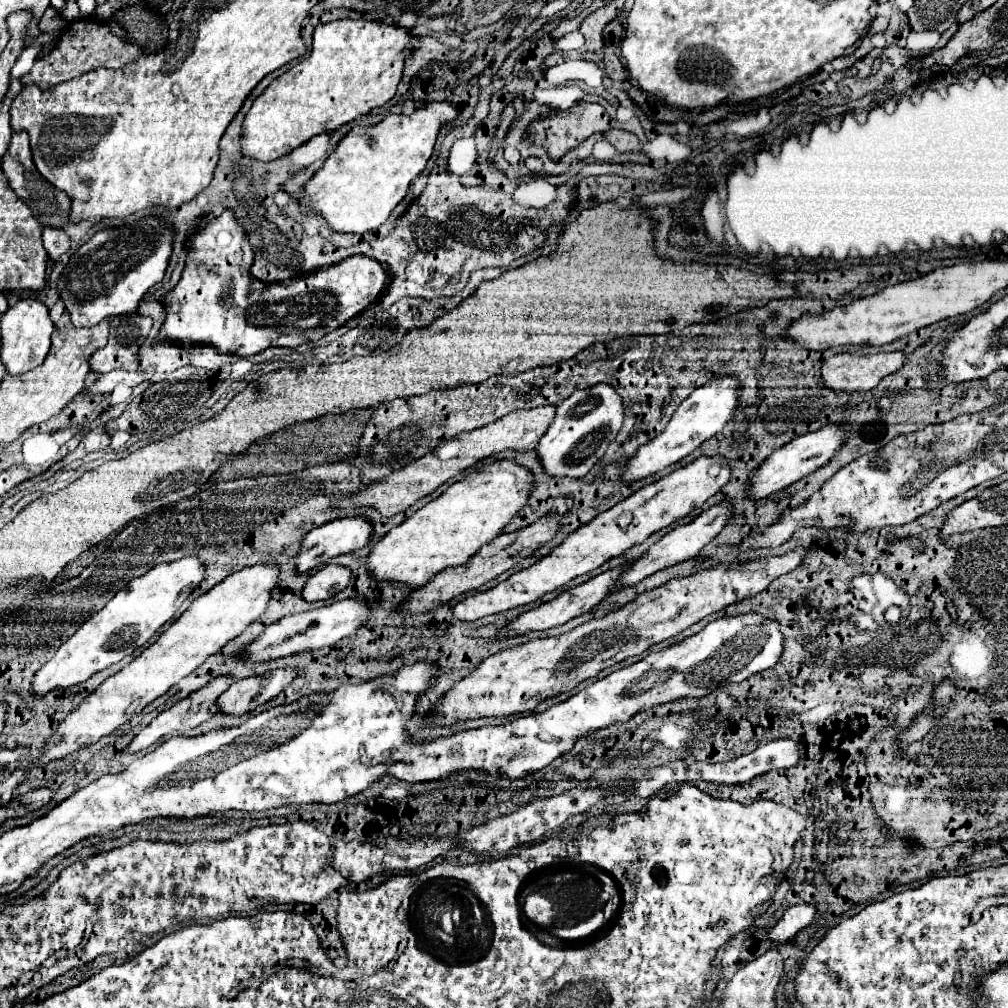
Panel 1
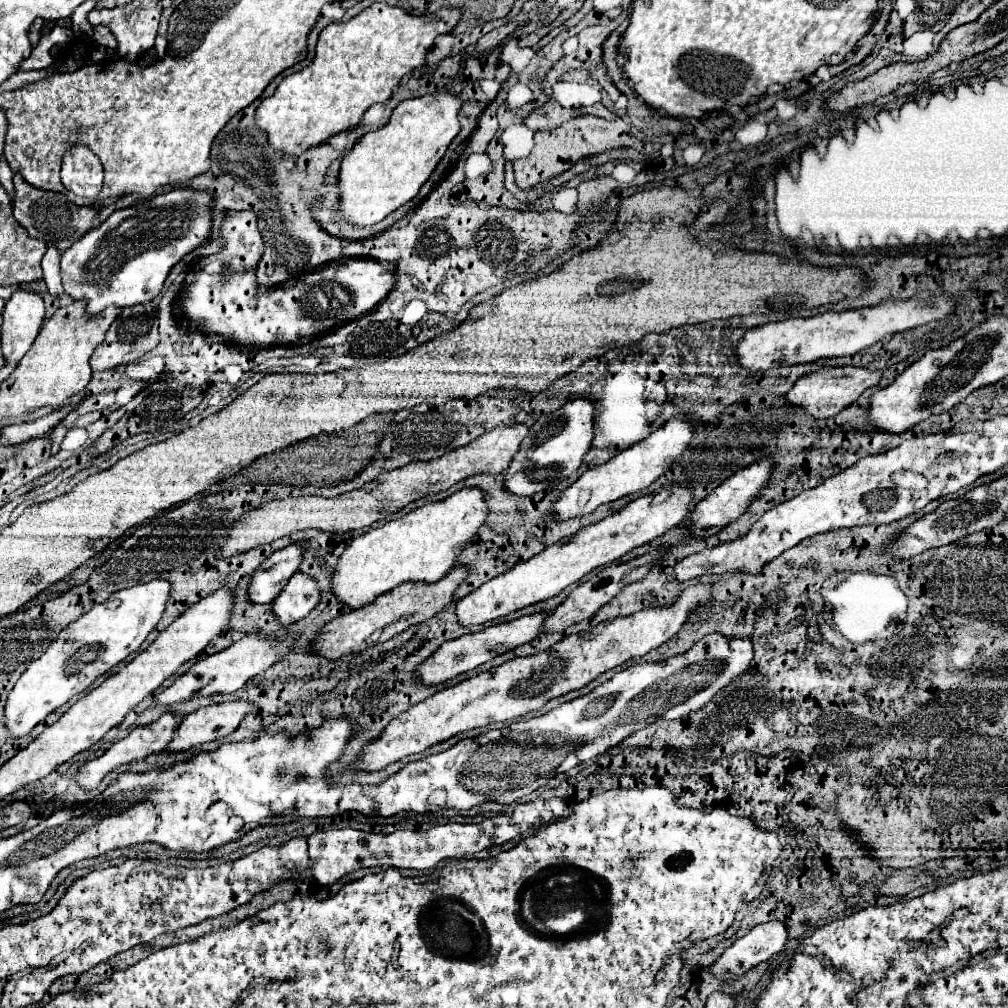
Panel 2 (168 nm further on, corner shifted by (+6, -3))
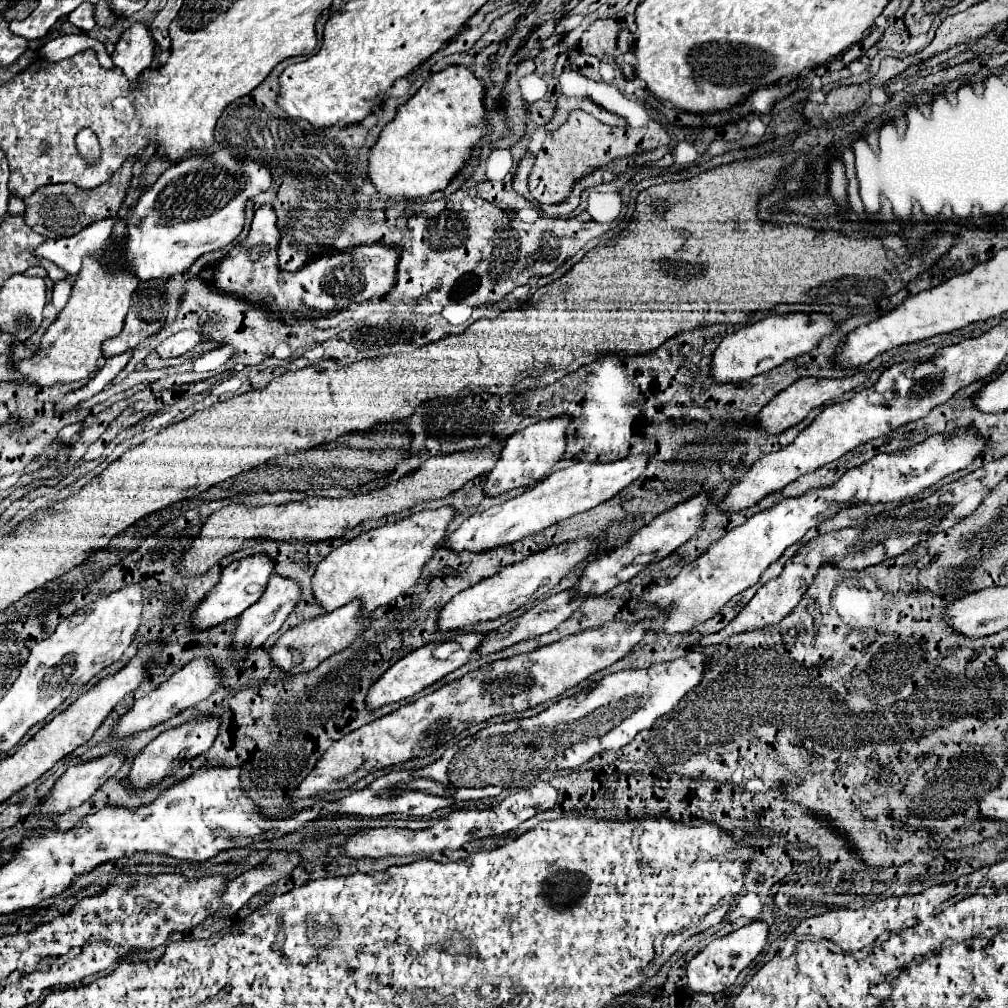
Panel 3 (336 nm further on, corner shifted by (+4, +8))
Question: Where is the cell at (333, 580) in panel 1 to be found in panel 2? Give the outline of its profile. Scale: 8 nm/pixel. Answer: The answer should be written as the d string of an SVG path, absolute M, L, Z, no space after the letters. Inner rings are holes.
M296 572L288 580L286 588L272 602L272 608L274 608L274 614L278 616L278 622L288 626L308 616L308 612L318 606L320 598L322 596L320 596L318 582L312 576L306 576L304 572Z

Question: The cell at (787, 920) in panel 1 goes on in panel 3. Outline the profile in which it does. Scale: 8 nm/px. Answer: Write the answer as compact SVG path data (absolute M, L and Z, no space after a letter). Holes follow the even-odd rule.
M752 921L750 925L732 931L726 937L714 939L706 947L702 947L686 965L686 977L688 977L688 989L694 993L716 993L726 987L730 987L742 969L746 969L752 959L762 951L762 947L768 941L768 925L760 921Z

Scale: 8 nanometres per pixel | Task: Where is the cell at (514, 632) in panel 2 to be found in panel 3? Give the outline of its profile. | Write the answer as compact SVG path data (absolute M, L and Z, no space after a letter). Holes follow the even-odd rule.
M462 633L462 635L456 635L454 641L460 645L460 649L456 653L452 653L448 659L436 659L434 657L434 643L430 645L424 645L416 651L412 651L410 655L402 657L400 661L396 661L368 691L368 697L366 697L366 707L368 711L374 711L378 707L384 707L384 705L390 705L390 703L396 703L396 701L402 701L406 697L412 697L416 695L418 691L422 691L424 687L430 687L434 685L436 681L440 681L444 675L452 673L454 669L462 667L464 663L468 663L468 657L472 655L472 649L476 649L476 645L480 645L480 637L482 633Z

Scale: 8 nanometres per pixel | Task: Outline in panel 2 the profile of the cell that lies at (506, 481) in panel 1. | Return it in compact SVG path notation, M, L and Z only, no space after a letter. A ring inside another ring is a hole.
M464 486L462 490L454 492L446 500L440 502L428 502L422 508L416 508L408 512L406 516L392 520L384 526L370 528L366 534L354 538L344 554L340 556L340 562L334 572L334 594L352 608L362 608L370 602L374 602L380 594L390 592L398 584L404 582L436 582L440 580L450 568L454 568L460 552L466 548L466 544L476 536L478 528L488 518L488 506L486 506L486 494L478 486Z

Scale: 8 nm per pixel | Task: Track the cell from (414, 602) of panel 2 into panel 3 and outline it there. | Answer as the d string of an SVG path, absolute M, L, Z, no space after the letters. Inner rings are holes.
M352 601L332 613L324 613L318 615L314 619L308 619L296 627L292 627L290 631L282 633L278 637L278 641L274 643L274 647L270 649L270 659L272 663L282 669L284 673L306 673L316 669L324 659L328 659L330 655L346 649L358 635L362 635L362 631L366 629L370 617L368 615L360 615L360 603Z

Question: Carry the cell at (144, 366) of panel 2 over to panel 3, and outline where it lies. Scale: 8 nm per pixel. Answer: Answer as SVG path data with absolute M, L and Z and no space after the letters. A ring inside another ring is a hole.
M186 329L186 331L180 331L180 333L168 337L166 341L162 341L156 347L156 353L160 357L182 357L182 355L190 353L192 349L196 349L202 341L204 341L204 335L202 333L192 331L192 329Z

